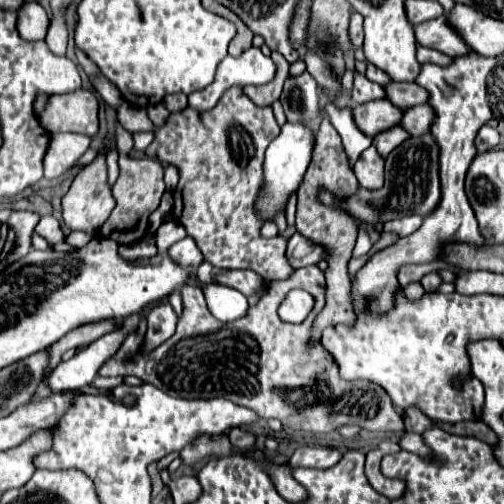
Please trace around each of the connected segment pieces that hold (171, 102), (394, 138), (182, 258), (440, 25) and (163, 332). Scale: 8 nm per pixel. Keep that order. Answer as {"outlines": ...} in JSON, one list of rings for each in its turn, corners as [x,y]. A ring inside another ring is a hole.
{"outlines":[[[[174,93],[174,95],[166,95],[164,97],[164,107],[168,111],[182,111],[186,107],[186,95],[184,93]]],[[[400,125],[392,127],[392,129],[386,129],[382,131],[380,135],[372,137],[372,145],[376,147],[376,151],[386,157],[392,149],[396,149],[404,139],[408,139],[408,133],[404,129],[400,129]]],[[[184,237],[184,239],[176,241],[168,249],[168,255],[172,259],[176,259],[176,263],[184,263],[184,265],[192,265],[192,267],[198,267],[204,261],[204,257],[200,255],[200,249],[196,247],[192,237]]],[[[444,15],[440,19],[432,19],[428,23],[416,25],[414,35],[422,47],[436,49],[448,57],[460,57],[470,51],[468,45],[460,37],[456,37]]],[[[162,303],[162,305],[152,307],[146,319],[148,319],[148,331],[146,331],[146,339],[144,339],[142,351],[158,347],[168,337],[172,337],[174,331],[176,331],[178,315],[174,313],[170,303]]]]}

